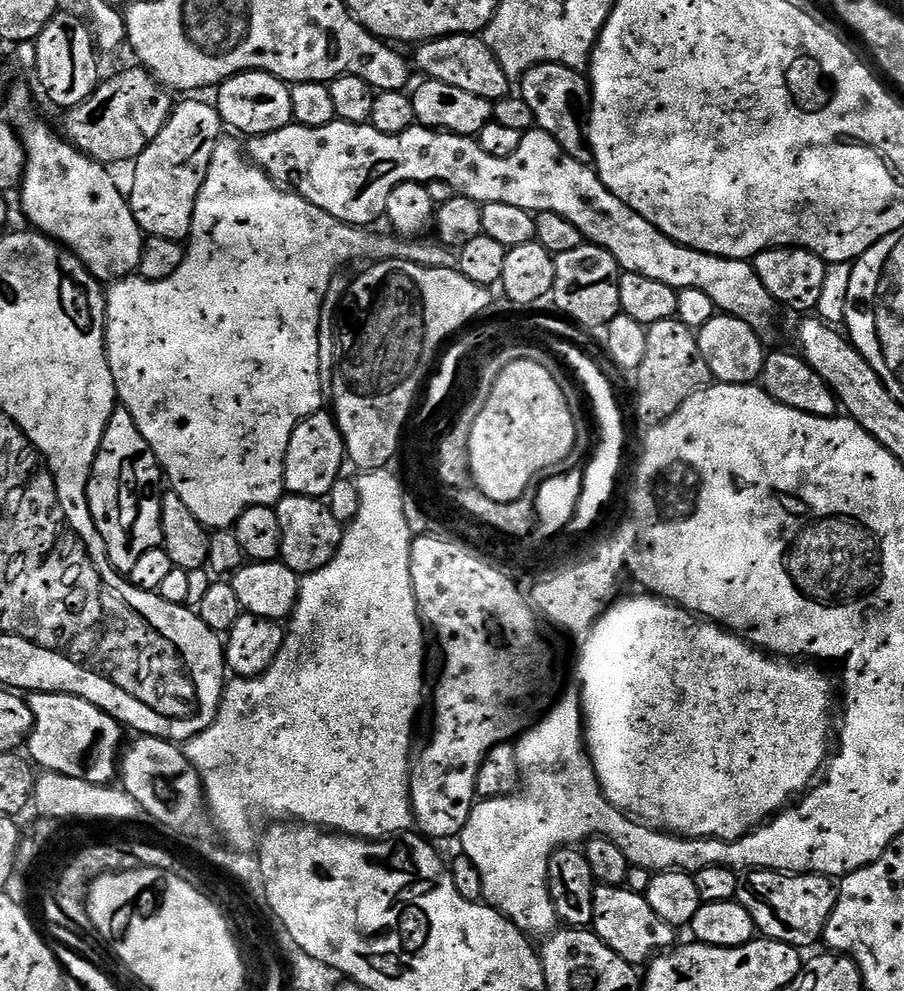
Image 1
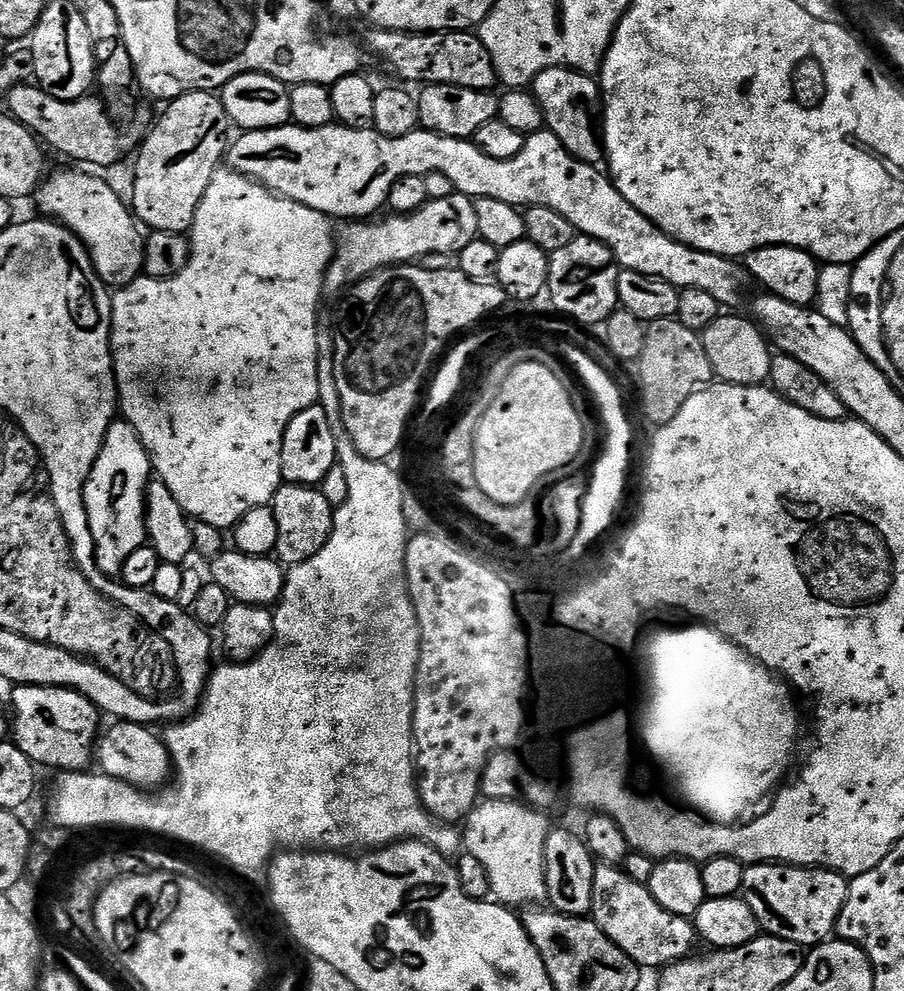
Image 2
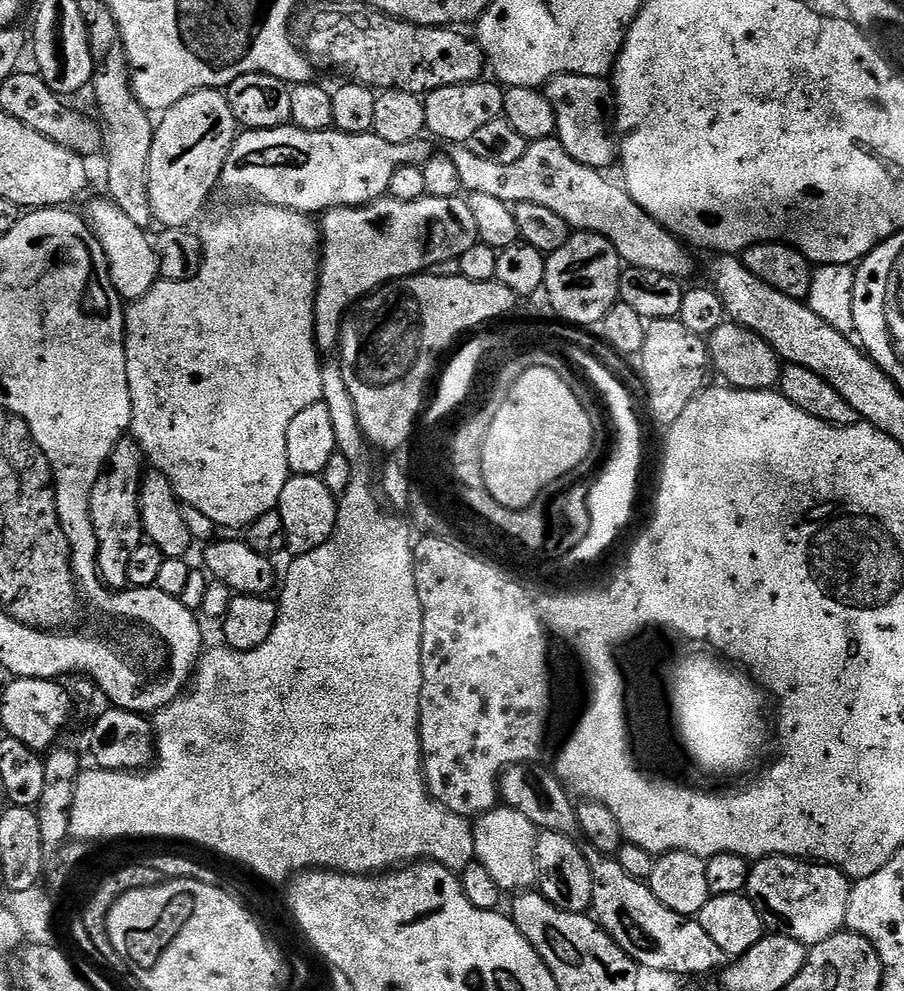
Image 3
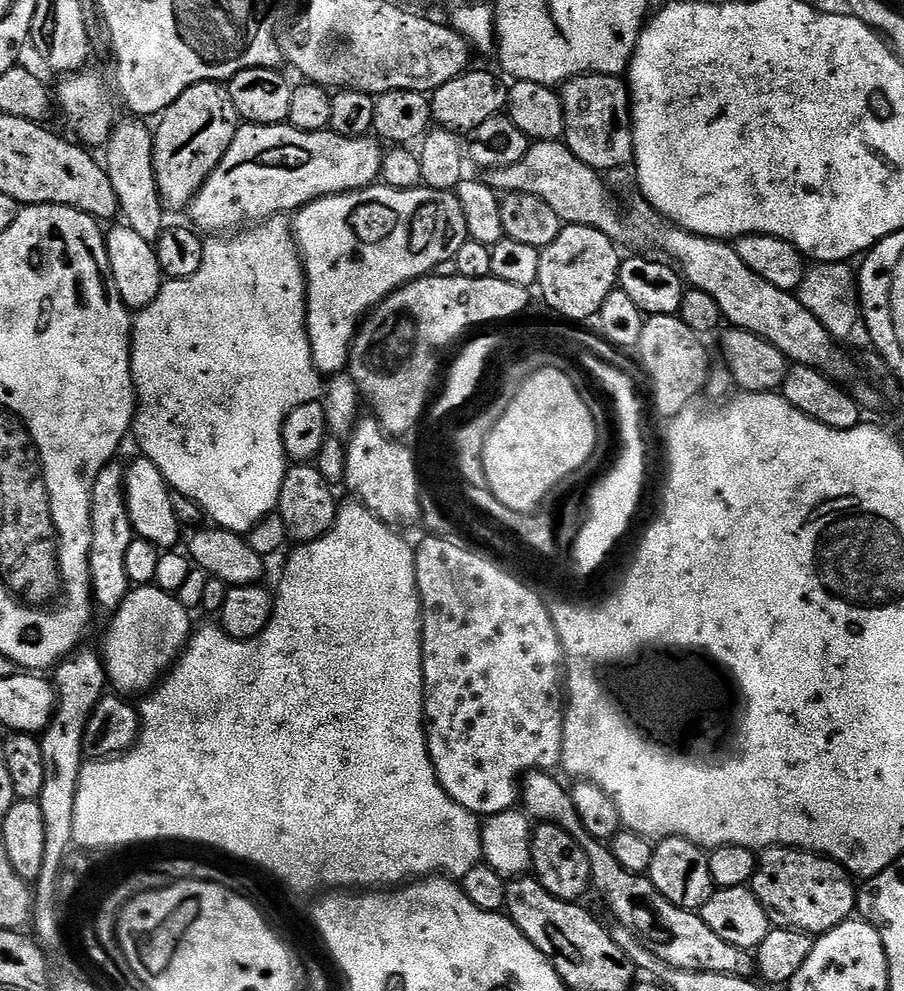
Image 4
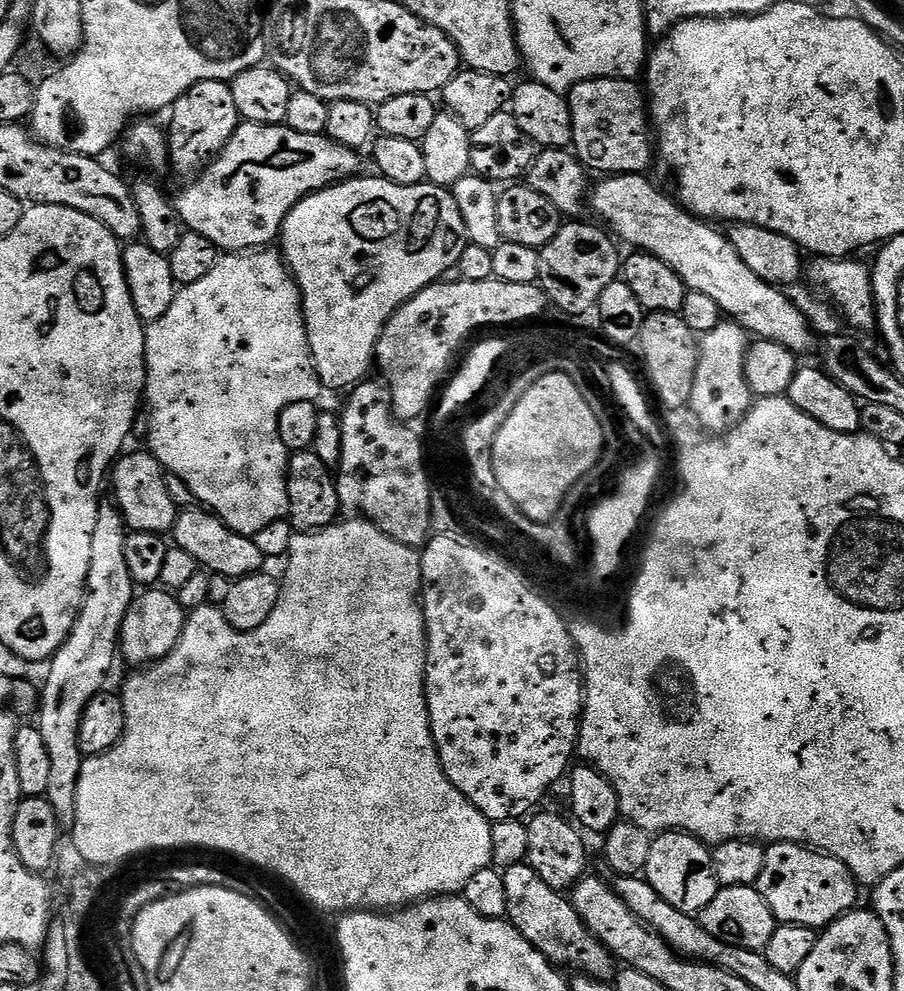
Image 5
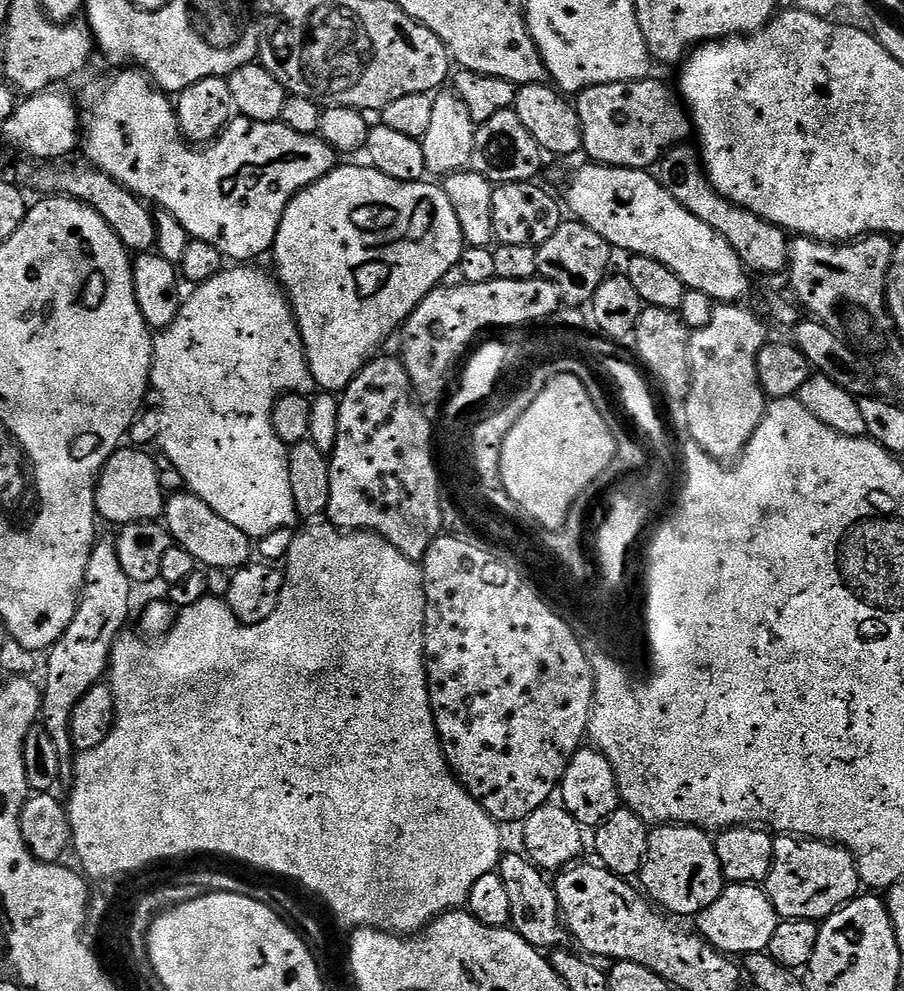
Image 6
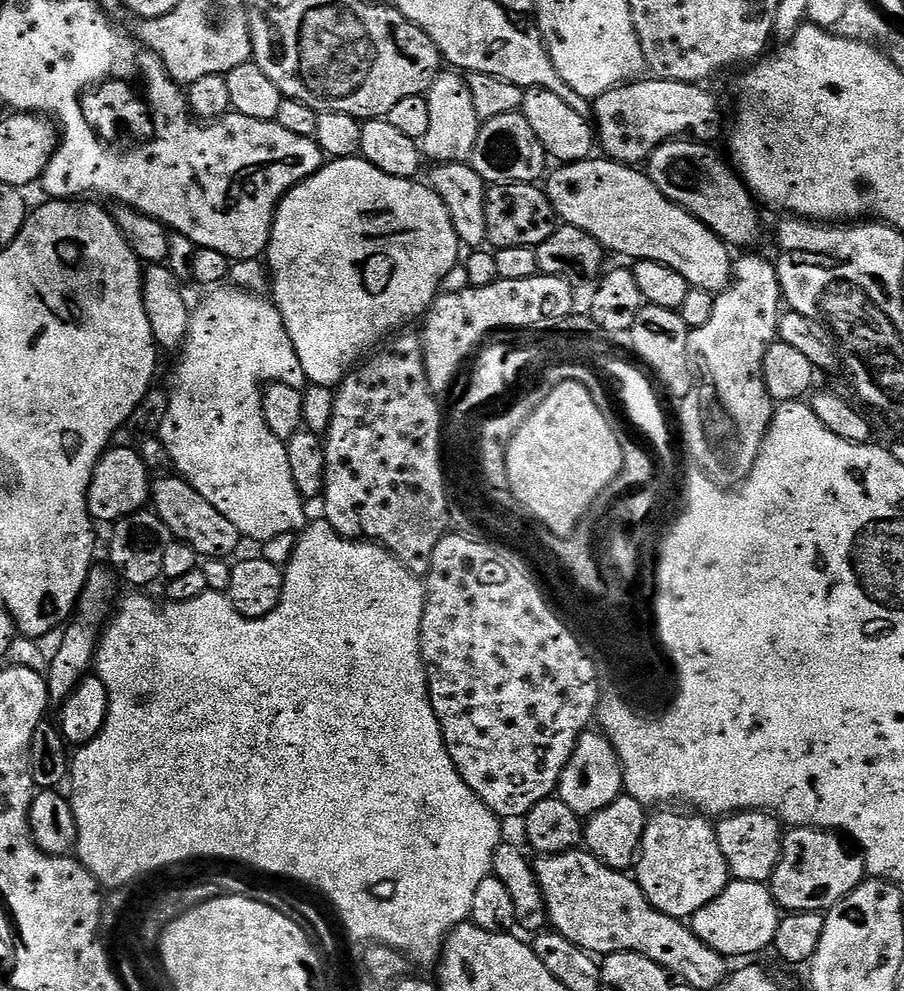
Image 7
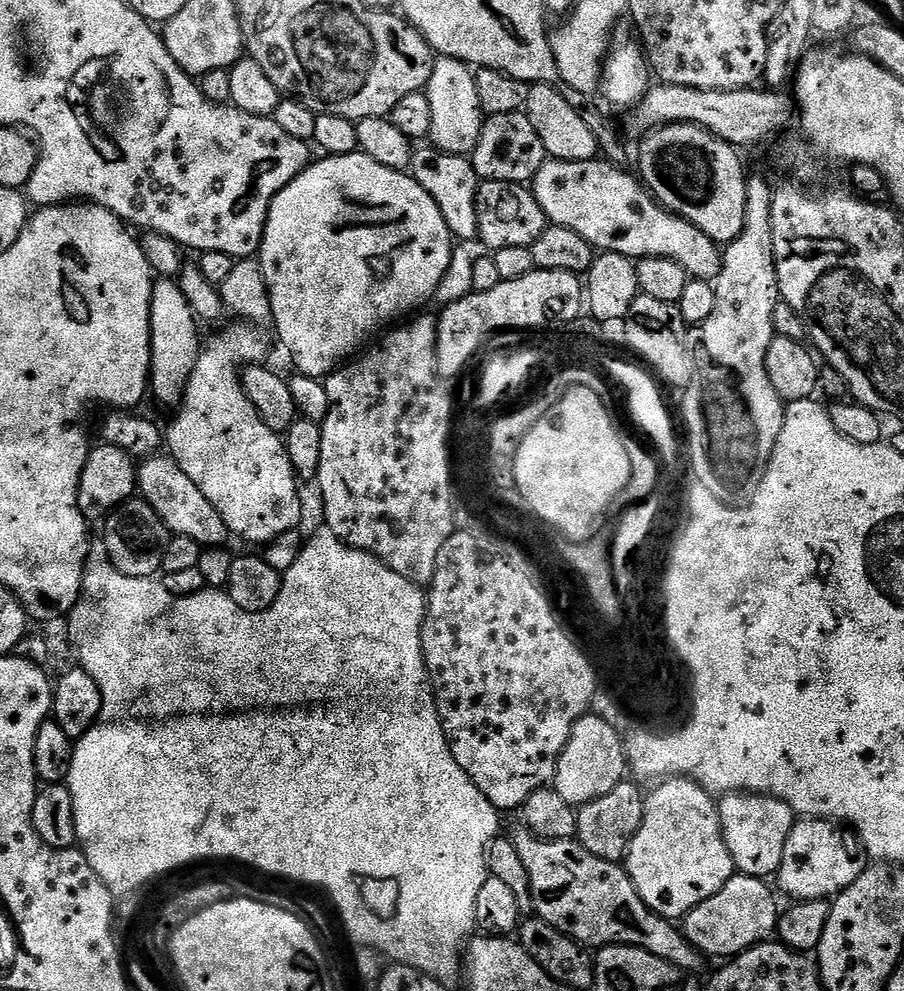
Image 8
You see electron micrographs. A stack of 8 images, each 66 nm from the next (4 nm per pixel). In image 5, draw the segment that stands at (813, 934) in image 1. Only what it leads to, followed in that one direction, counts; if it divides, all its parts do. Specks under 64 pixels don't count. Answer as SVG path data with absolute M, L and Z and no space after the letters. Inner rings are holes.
M768 844L764 849L762 874L754 886L770 906L777 925L797 924L823 930L845 912L857 907L858 885L841 860L802 844Z

